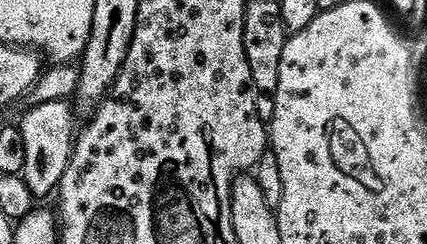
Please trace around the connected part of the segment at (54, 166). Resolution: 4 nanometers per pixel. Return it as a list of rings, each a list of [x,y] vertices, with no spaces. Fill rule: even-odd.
[[[67,100],[37,104],[29,107],[24,121],[19,121],[22,139],[26,141],[26,166],[22,175],[33,198],[48,196],[51,192],[53,195],[60,187],[62,174],[66,174],[66,166],[72,157],[74,133],[78,128],[78,124],[72,121],[71,107],[73,105]]]

